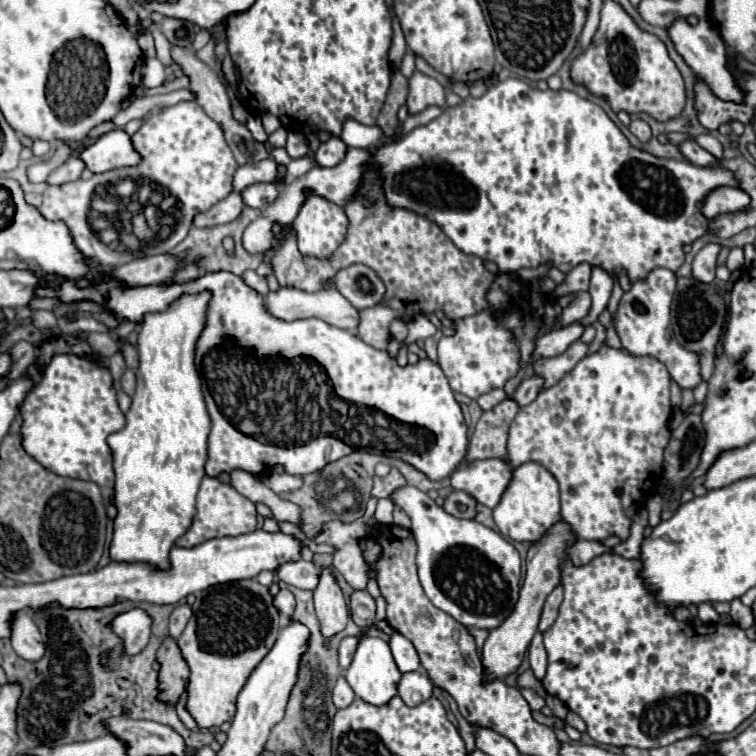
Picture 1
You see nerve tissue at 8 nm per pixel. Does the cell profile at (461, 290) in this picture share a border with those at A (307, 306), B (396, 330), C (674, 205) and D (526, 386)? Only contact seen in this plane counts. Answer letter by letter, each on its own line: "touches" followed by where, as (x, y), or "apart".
A: touches (308, 291)
B: touches (391, 323)
C: touches (411, 210)
D: apart

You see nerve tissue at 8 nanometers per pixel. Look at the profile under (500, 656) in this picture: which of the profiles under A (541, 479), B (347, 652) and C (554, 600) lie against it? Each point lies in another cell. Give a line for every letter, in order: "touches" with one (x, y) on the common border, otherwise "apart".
A: touches (546, 532)
B: apart
C: touches (543, 605)

